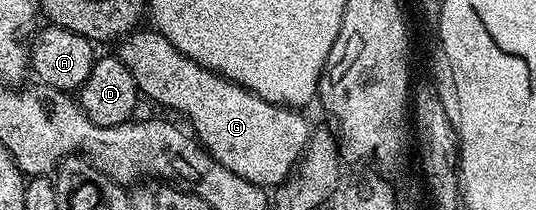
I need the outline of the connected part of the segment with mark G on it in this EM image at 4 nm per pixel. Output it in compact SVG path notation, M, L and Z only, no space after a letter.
M136 30L130 36L124 36L117 44L119 61L129 70L129 74L133 74L140 93L146 99L148 96L149 99L156 100L161 107L168 108L171 112L180 112L191 123L189 128L195 139L213 159L225 166L225 170L233 170L233 174L260 186L282 184L291 175L295 165L300 163L311 143L313 125L303 117L304 113L294 108L284 108L281 104L271 104L256 92L203 68L181 54L181 50L177 50L177 46L173 46L173 42L169 42L169 38L165 38L157 30L143 31Z

